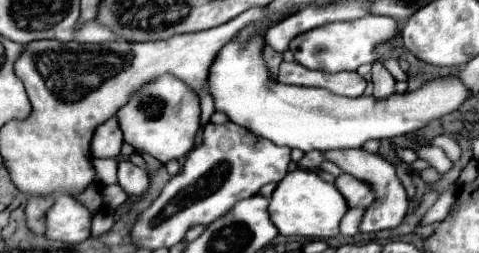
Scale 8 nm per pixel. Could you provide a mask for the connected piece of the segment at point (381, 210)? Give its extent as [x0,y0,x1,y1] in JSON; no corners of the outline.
[327,149,409,233]

